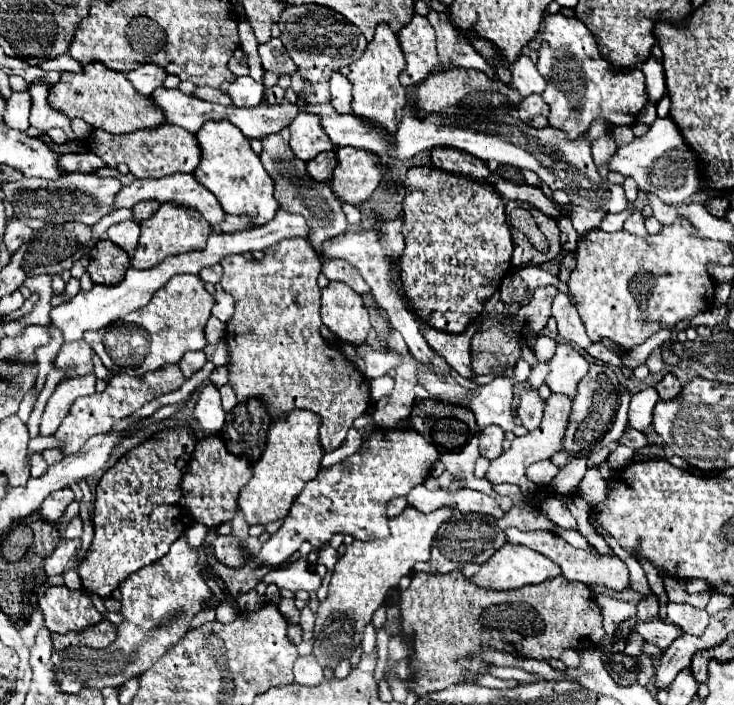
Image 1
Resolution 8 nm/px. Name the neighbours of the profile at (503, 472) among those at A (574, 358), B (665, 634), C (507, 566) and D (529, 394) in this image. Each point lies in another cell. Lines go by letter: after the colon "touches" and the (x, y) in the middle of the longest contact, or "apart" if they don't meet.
A: touches (564, 394)
B: apart
C: apart
D: touches (541, 418)

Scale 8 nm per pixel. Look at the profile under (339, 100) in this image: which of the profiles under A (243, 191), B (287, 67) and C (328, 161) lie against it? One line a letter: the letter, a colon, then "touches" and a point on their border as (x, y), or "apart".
A: apart
B: apart
C: apart

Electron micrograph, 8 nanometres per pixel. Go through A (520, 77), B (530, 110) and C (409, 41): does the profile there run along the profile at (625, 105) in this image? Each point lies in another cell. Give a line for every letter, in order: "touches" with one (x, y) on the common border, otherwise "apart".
A: touches (542, 76)
B: touches (548, 106)
C: apart

